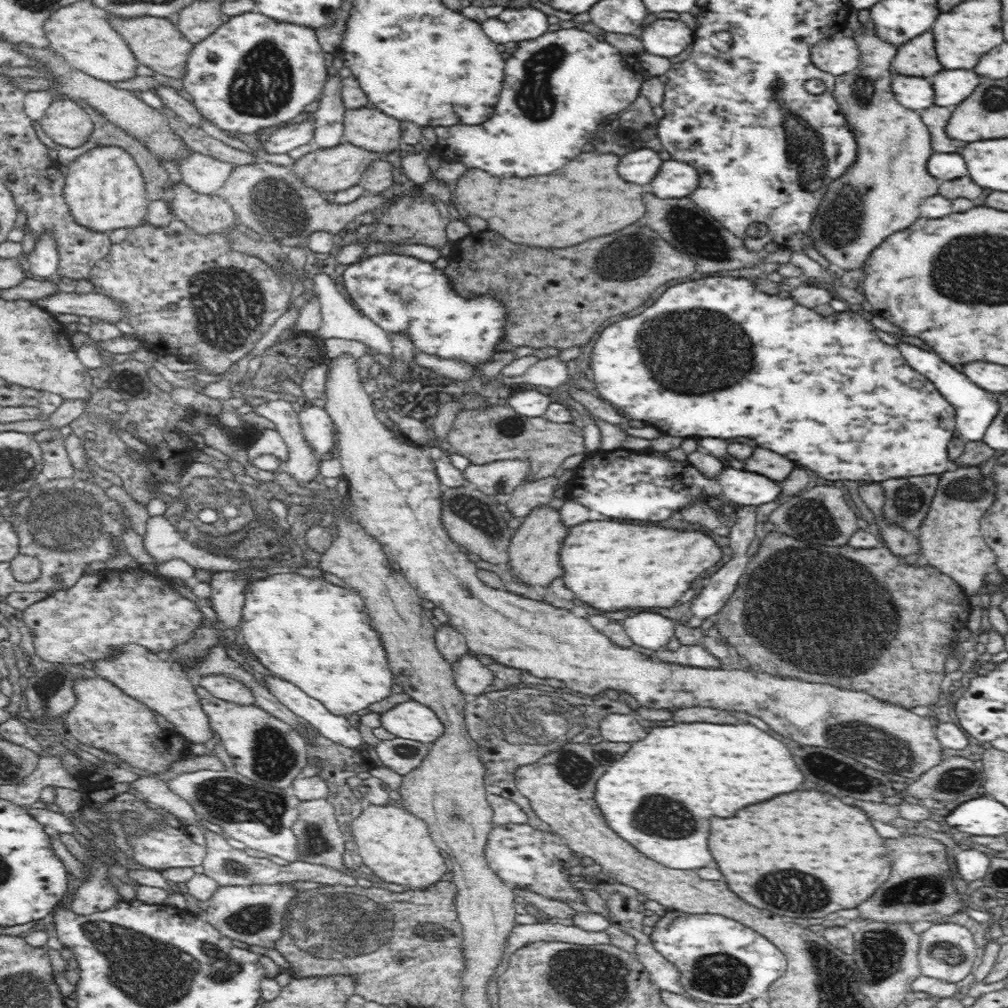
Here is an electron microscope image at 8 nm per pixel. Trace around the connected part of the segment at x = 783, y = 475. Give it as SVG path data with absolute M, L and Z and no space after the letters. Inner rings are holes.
M756 448L752 454L752 460L746 460L746 470L764 474L766 478L770 478L774 482L782 482L790 476L790 472L794 470L794 464L790 460L786 460L784 456L778 456L776 452Z

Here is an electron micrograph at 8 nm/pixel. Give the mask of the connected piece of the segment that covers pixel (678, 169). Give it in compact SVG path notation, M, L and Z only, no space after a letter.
M665 160L664 168L660 168L660 176L650 184L656 196L664 199L682 199L689 197L699 186L701 178L691 164L679 160Z

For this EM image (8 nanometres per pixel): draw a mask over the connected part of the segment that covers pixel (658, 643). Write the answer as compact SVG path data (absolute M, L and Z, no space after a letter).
M640 612L636 616L626 618L623 627L632 639L634 647L653 653L670 642L676 623L660 614Z

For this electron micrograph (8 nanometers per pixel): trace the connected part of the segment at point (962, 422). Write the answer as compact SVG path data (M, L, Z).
M898 342L896 348L902 352L902 356L908 360L908 364L914 370L918 370L920 374L928 376L936 384L936 388L940 388L940 392L944 392L944 398L956 410L955 430L960 434L960 438L964 442L982 441L988 426L992 424L992 420L996 418L996 414L1000 410L1001 404L998 403L998 394L992 394L982 388L976 387L964 373L956 372L950 364L946 364L944 360L940 360L940 356L936 356L934 352L926 352L922 348L918 348L918 346L904 344L904 342Z

